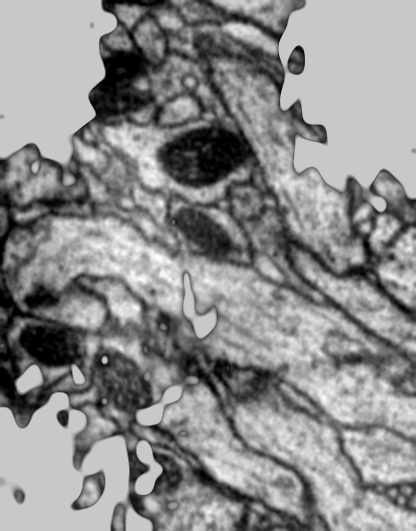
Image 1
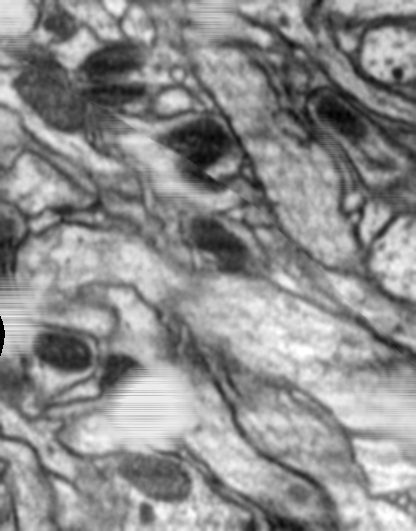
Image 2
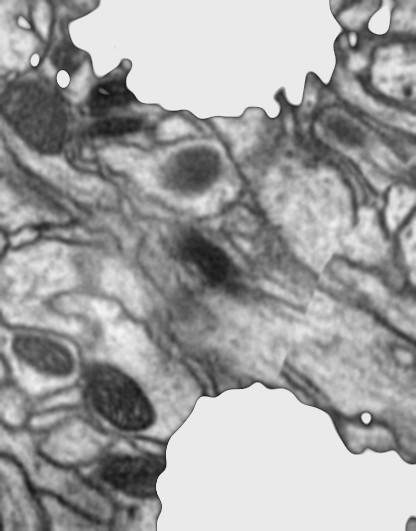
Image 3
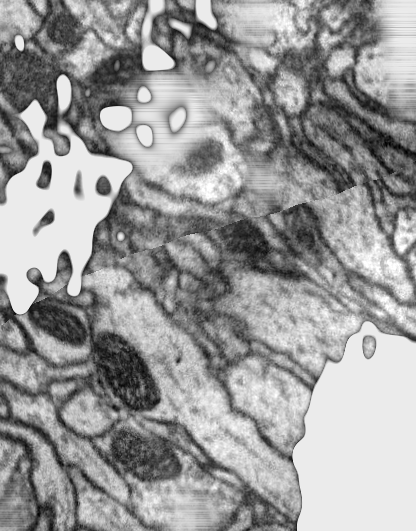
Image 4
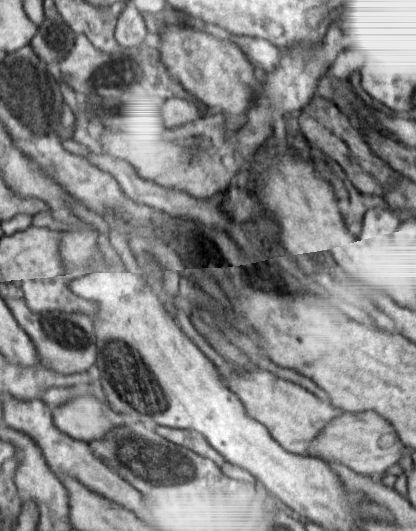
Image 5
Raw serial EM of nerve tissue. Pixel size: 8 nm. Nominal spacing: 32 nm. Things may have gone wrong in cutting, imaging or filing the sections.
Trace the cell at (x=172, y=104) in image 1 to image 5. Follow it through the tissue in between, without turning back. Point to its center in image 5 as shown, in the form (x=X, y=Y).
(x=176, y=112)

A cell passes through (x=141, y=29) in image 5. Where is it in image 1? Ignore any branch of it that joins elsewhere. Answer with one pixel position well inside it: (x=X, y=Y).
(x=149, y=39)

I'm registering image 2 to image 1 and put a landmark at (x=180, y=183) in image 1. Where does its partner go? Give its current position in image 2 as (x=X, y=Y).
(x=192, y=192)

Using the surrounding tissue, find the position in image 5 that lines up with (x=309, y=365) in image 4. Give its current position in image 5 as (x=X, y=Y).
(x=313, y=376)

